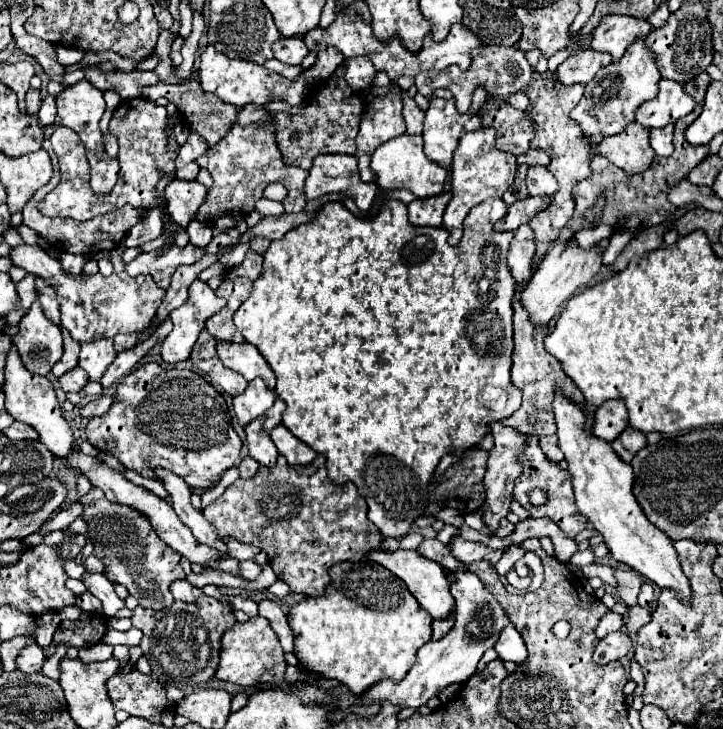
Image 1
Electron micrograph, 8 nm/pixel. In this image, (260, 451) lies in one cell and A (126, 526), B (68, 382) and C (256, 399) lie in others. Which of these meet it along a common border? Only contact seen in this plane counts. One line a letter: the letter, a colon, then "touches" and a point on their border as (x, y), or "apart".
A: apart
B: apart
C: touches (254, 418)

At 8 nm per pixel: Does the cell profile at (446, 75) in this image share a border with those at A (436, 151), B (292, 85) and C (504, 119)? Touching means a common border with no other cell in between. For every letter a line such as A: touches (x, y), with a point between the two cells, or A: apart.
A: touches (471, 100)
B: apart
C: touches (497, 97)

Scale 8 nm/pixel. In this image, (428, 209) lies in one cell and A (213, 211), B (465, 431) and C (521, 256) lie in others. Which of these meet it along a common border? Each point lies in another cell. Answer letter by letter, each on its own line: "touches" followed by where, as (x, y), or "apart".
A: apart
B: touches (416, 225)
C: apart

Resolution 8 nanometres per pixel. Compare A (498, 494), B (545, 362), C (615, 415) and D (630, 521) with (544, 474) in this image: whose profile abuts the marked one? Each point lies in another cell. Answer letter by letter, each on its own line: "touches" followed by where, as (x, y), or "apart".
A: touches (520, 469)
B: touches (532, 434)
C: apart
D: touches (575, 497)

